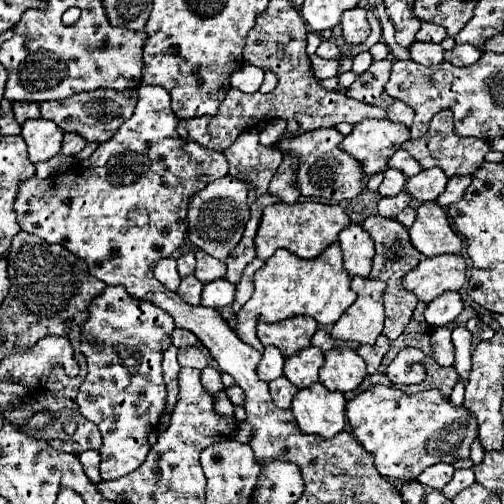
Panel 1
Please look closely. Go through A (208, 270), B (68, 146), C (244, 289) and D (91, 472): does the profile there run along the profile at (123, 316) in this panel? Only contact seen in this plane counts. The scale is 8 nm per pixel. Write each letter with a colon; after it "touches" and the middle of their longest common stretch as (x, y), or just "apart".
A: apart
B: apart
C: apart
D: touches (99, 465)

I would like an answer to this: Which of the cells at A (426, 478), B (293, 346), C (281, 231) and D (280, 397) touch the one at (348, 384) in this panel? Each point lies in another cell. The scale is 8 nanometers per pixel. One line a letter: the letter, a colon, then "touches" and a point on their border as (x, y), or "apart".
A: apart
B: apart
C: apart
D: apart

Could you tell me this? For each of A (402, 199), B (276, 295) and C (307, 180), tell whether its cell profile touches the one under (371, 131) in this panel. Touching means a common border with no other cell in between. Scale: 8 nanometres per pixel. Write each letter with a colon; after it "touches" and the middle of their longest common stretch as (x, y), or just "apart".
A: apart
B: apart
C: touches (352, 157)

